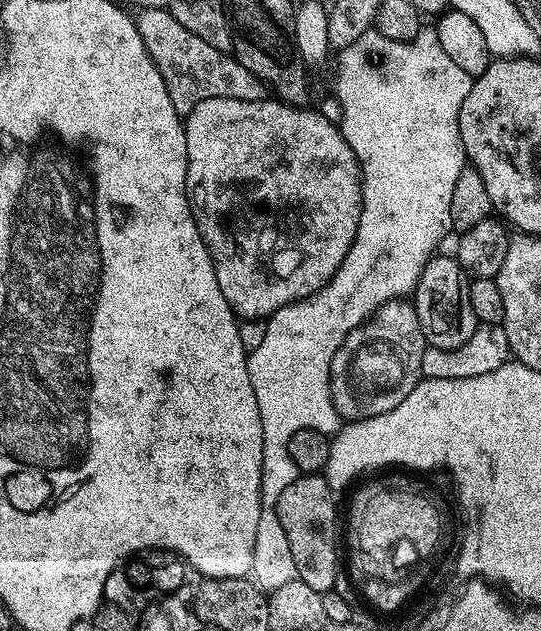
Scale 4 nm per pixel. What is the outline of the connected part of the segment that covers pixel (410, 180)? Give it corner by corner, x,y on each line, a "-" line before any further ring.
372,28
360,36
360,40
341,47
337,54
338,106
342,109
340,129
362,169
360,224
350,250
329,282
312,296
288,304
265,319
262,339
255,350
253,347
249,351
246,359
252,392
256,392
256,405
260,408
260,424
264,428
262,507
252,556
252,578
258,587
267,592
282,590
296,578
292,548
288,548
288,536
280,525
278,515
280,492
284,492
292,480
300,477
286,451
288,440
292,440
292,436
301,430
315,430
327,436
338,433
340,415
330,394
330,369
336,352
346,337
373,318
382,306
413,295
427,262
439,249
437,246
445,240
446,233
451,233
452,192
460,172
468,166
466,150
458,135
458,113
474,78
464,72
464,68
452,64
450,57
444,56
433,29
419,30
411,42
397,42
388,40

